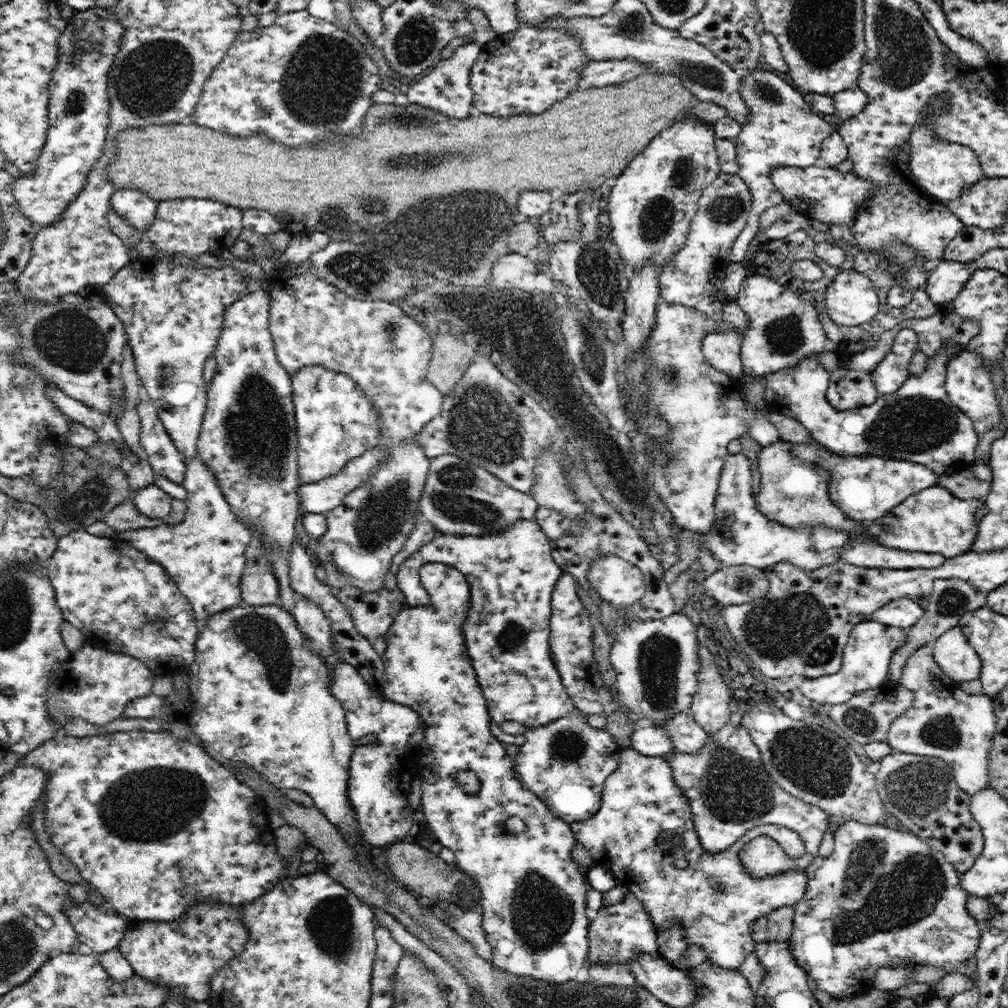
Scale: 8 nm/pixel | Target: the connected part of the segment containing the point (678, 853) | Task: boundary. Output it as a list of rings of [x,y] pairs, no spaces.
[[[632,747],[619,754],[618,768],[608,776],[602,790],[600,810],[590,818],[571,822],[574,839],[592,855],[594,864],[607,868],[621,887],[627,888],[650,915],[657,930],[667,929],[674,921],[682,923],[688,944],[702,945],[709,960],[725,969],[737,969],[748,954],[755,951],[755,941],[750,937],[750,922],[767,917],[782,906],[796,906],[807,887],[805,870],[790,870],[778,876],[752,878],[742,868],[739,852],[758,836],[770,836],[790,858],[800,858],[806,852],[801,837],[782,825],[755,826],[736,844],[718,854],[708,854],[700,841],[693,823],[688,797],[674,783],[672,769],[664,757],[646,756]]]

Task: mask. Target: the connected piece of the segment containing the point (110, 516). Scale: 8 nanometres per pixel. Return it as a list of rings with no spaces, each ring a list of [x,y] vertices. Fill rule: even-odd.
[[[129,496],[124,504],[116,506],[114,510],[110,510],[102,518],[102,521],[119,533],[126,532],[126,530],[140,530],[142,528],[154,528],[164,525],[162,520],[150,518],[139,512]]]

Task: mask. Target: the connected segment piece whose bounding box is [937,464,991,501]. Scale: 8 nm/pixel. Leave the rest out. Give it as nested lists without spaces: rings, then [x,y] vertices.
[[[974,464],[954,474],[937,475],[937,485],[966,501],[974,498],[985,499],[991,489],[990,482],[979,480],[974,475]]]

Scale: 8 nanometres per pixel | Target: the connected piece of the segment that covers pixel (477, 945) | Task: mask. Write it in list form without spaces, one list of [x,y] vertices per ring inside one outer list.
[[[445,902],[439,905],[448,915],[449,925],[458,936],[467,940],[474,948],[480,958],[492,960],[492,949],[485,937],[484,929],[481,927],[482,916],[476,910],[465,910],[454,902]]]

